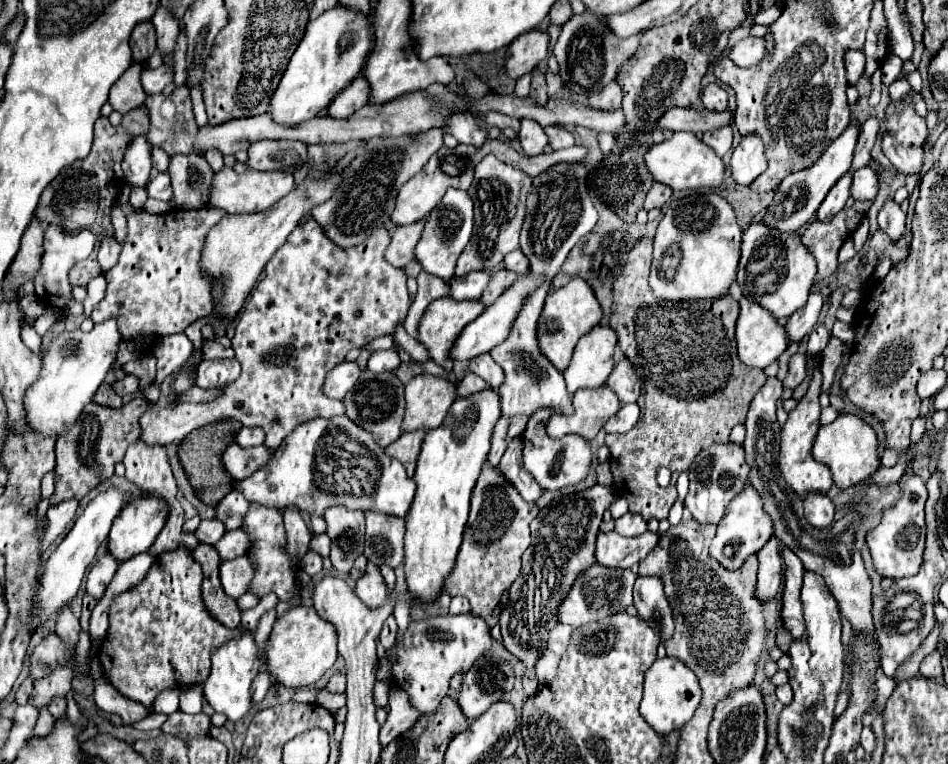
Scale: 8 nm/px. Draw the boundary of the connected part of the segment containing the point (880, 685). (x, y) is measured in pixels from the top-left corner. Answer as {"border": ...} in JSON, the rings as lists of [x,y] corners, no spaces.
{"border":[[[878,669],[878,673],[876,673],[878,701],[876,701],[874,705],[880,705],[880,707],[884,707],[884,703],[886,703],[886,701],[888,701],[888,697],[890,697],[890,693],[894,691],[894,685],[896,685],[896,681],[894,681],[892,677],[886,677],[886,675],[882,673],[882,669]]]}

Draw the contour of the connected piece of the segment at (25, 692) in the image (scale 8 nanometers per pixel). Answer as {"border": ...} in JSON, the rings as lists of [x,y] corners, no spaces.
{"border":[[[28,675],[28,677],[22,681],[22,685],[18,687],[18,691],[16,691],[16,703],[18,703],[18,705],[28,703],[30,693],[32,693],[32,677]]]}

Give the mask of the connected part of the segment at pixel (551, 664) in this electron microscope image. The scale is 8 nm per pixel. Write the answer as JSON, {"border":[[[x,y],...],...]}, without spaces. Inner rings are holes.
{"border":[[[548,651],[548,653],[542,653],[544,657],[538,661],[536,665],[536,677],[542,685],[550,685],[554,679],[556,679],[556,671],[558,671],[558,657]]]}

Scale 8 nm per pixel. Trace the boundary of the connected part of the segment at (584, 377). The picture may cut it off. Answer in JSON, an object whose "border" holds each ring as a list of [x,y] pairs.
{"border":[[[598,325],[578,341],[572,363],[564,371],[572,395],[578,389],[598,389],[606,383],[614,369],[614,347],[616,333],[604,325]]]}

